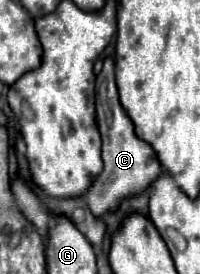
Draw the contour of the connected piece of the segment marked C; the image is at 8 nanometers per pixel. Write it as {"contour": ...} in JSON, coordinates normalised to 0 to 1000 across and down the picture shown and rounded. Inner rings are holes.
{"contour":[[[560,208],[520,215],[510,266],[480,281],[480,420],[490,420],[490,471],[510,493],[520,624],[450,675],[420,726],[460,763],[460,777],[500,792],[510,777],[580,763],[600,748],[600,726],[720,697],[810,631],[810,602],[780,573],[780,551],[720,507],[680,500],[660,434],[640,427],[640,412],[620,412],[620,391],[600,383],[580,296],[570,296]]]}

